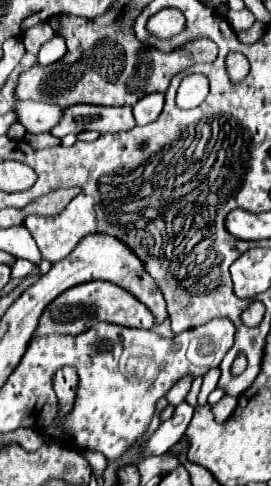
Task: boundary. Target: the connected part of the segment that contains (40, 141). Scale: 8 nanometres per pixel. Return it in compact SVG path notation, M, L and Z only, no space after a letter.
M44 132L44 134L26 134L24 138L26 138L26 142L28 142L30 146L34 146L34 148L60 146L60 140L58 140L58 138L54 138L54 136L50 136L48 132Z

